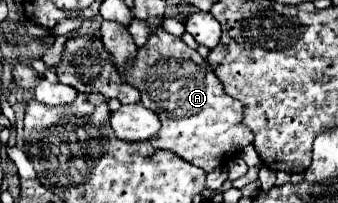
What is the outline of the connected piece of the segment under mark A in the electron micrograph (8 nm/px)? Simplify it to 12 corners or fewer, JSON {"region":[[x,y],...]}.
{"region":[[164,28],[130,76],[154,148],[204,172],[254,140],[244,104]]}

